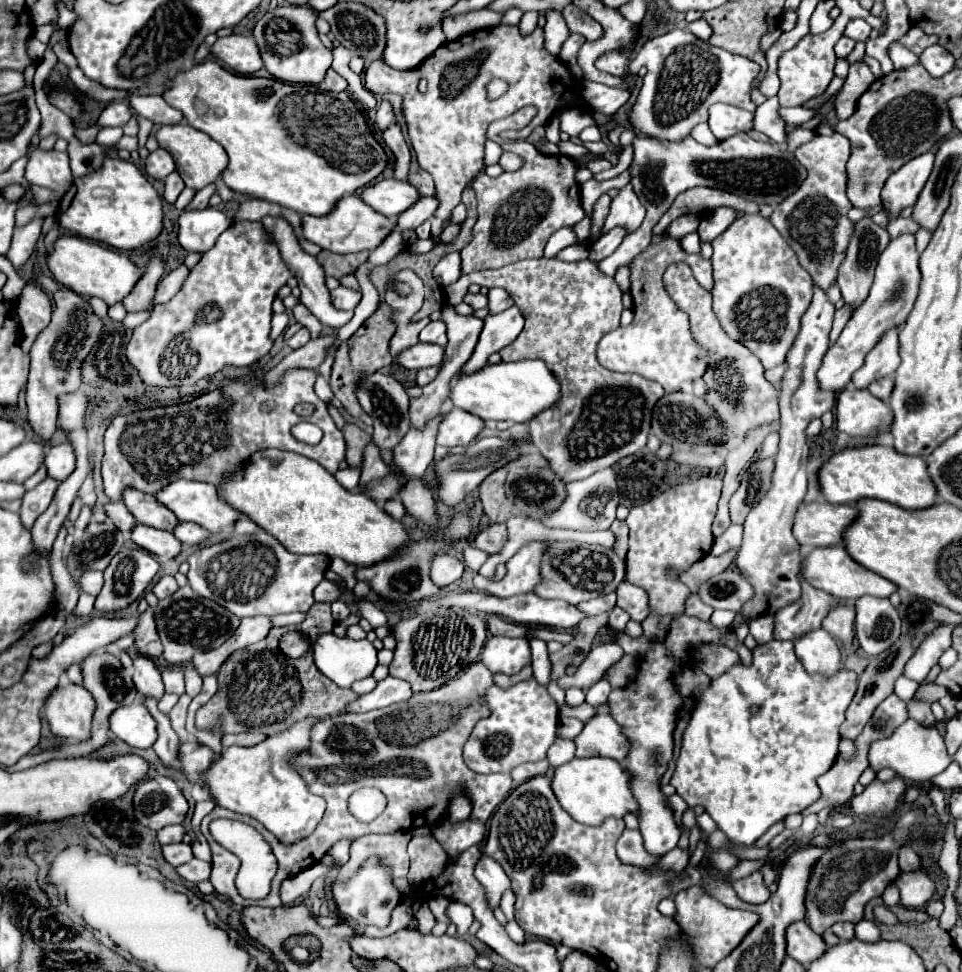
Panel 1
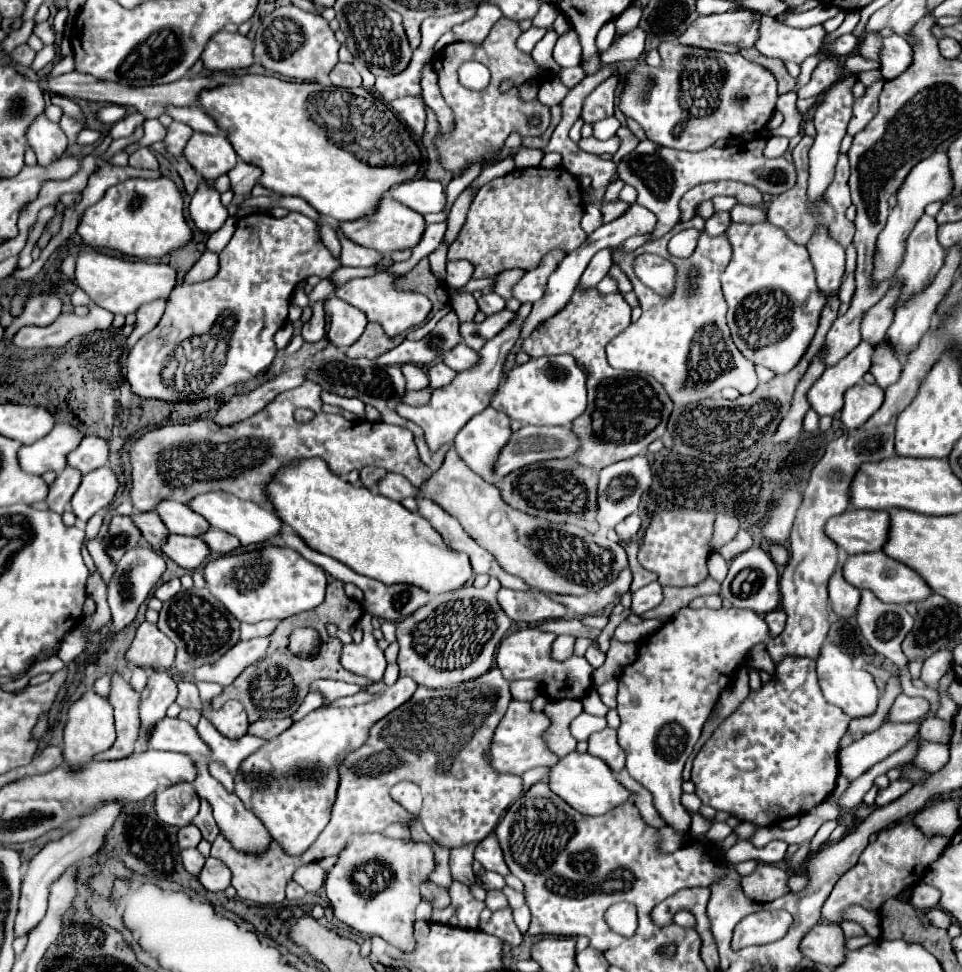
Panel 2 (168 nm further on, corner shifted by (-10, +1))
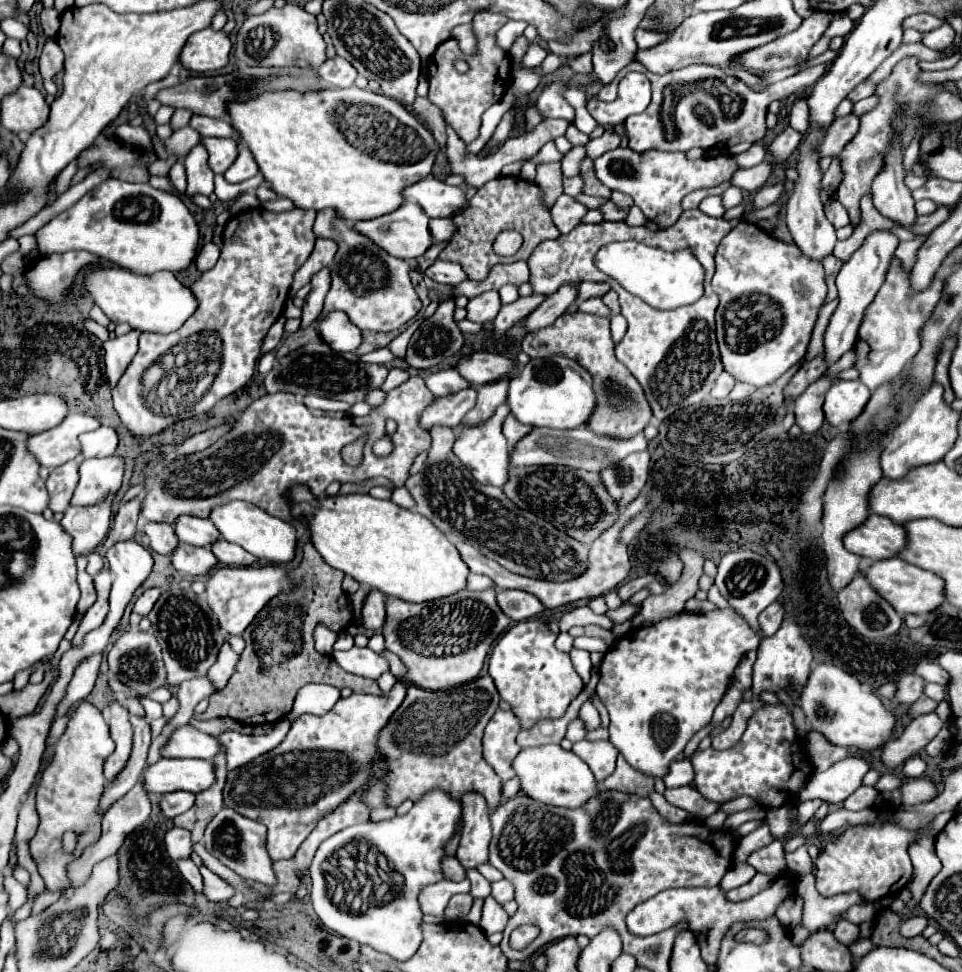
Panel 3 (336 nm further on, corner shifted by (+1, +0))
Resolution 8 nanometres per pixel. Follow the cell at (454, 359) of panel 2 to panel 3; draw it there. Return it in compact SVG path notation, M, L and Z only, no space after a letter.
M486 350L460 356L454 368L464 380L472 382L474 386L488 384L488 380L496 380L496 376L504 376L504 372L508 372L510 378L518 372L516 360L504 360L504 356L496 356Z

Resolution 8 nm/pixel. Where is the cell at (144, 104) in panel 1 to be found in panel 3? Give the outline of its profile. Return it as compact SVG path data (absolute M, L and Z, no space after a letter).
M192 116L190 126L200 136L218 136L218 138L236 138L236 130L228 124L226 118L208 118L208 116Z

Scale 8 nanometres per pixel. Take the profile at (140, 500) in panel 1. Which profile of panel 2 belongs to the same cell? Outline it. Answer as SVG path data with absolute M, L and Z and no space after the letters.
M163 501L157 505L157 513L161 521L167 525L171 533L201 537L211 527L199 513L191 511L187 505L177 501Z

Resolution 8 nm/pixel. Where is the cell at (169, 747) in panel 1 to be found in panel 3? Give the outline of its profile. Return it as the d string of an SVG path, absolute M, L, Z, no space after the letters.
M222 808L208 824L204 832L204 844L206 850L216 856L224 866L234 870L240 878L260 884L272 884L274 872L272 872L272 860L266 852L266 828L264 824L250 820L242 814L238 814L232 808Z

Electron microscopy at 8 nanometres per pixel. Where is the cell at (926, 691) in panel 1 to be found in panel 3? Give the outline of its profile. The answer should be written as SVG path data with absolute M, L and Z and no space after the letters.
M862 752L848 754L844 760L832 764L824 772L814 772L804 790L800 792L802 800L820 798L830 804L844 802L860 784L864 774L870 770L868 756Z

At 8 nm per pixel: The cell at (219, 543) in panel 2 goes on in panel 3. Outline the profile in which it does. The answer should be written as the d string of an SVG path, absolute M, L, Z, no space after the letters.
M218 538L210 544L210 550L214 552L214 556L218 558L220 564L226 564L226 566L244 566L244 564L252 564L256 562L256 556L252 556L250 552L246 552L244 548L232 544L232 542L226 542L224 538Z

